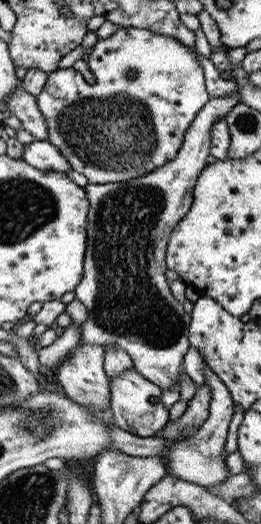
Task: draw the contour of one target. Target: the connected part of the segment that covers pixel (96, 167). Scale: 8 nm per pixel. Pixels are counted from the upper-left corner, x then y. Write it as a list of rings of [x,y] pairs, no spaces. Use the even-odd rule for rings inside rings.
[[[120,27],[108,38],[97,40],[91,48],[87,50],[85,59],[89,74],[94,78],[92,84],[88,84],[82,77],[82,74],[73,67],[58,68],[47,73],[47,79],[40,94],[35,96],[36,108],[38,108],[38,111],[41,113],[46,123],[46,140],[57,148],[57,151],[66,159],[66,162],[68,162],[69,168],[82,174],[90,184],[108,184],[110,182],[124,182],[138,178],[139,176],[144,176],[152,172],[155,168],[160,168],[163,164],[166,164],[167,161],[172,160],[182,144],[186,129],[190,126],[190,123],[194,120],[198,111],[204,107],[204,104],[206,104],[206,101],[210,97],[206,92],[203,70],[196,60],[195,53],[189,48],[186,48],[183,44],[180,44],[177,40],[162,34],[154,34],[146,28]]]

